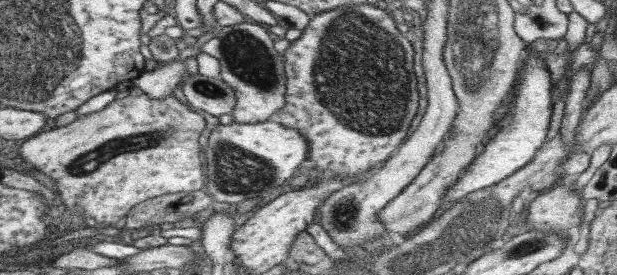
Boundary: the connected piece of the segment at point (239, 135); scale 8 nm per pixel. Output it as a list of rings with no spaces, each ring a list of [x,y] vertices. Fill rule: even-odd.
[[[272,121],[259,122],[259,124],[237,124],[233,122],[229,126],[219,124],[211,130],[207,146],[203,151],[203,162],[205,163],[205,175],[207,182],[204,190],[217,202],[228,202],[238,204],[265,194],[273,186],[281,186],[291,181],[296,175],[294,172],[303,167],[303,161],[308,158],[309,141],[301,135],[297,129],[285,127],[280,123]]]

